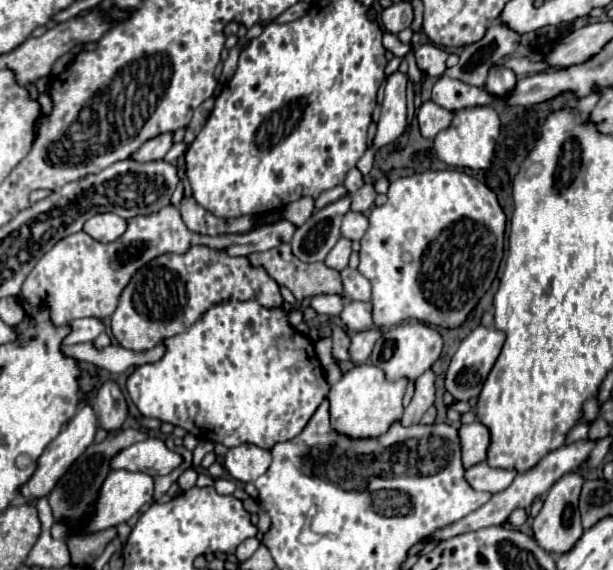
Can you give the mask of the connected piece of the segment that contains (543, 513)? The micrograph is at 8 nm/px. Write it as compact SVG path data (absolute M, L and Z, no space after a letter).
M576 468L574 472L564 474L548 492L544 506L540 510L540 514L534 518L532 530L534 530L534 540L550 554L564 554L570 552L574 548L574 544L580 540L580 536L584 534L582 524L580 524L580 512L578 512L578 496L580 496L580 488L582 488L582 470Z

